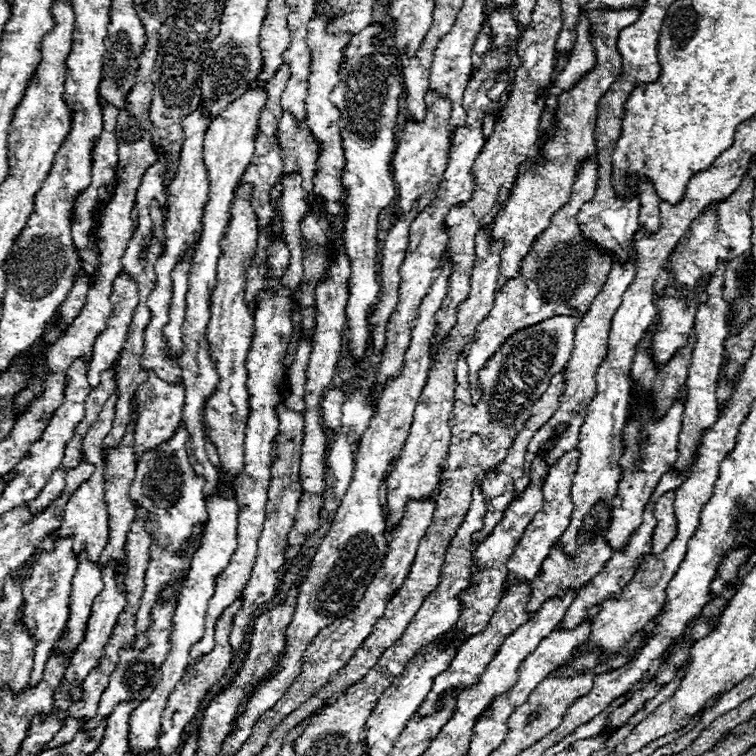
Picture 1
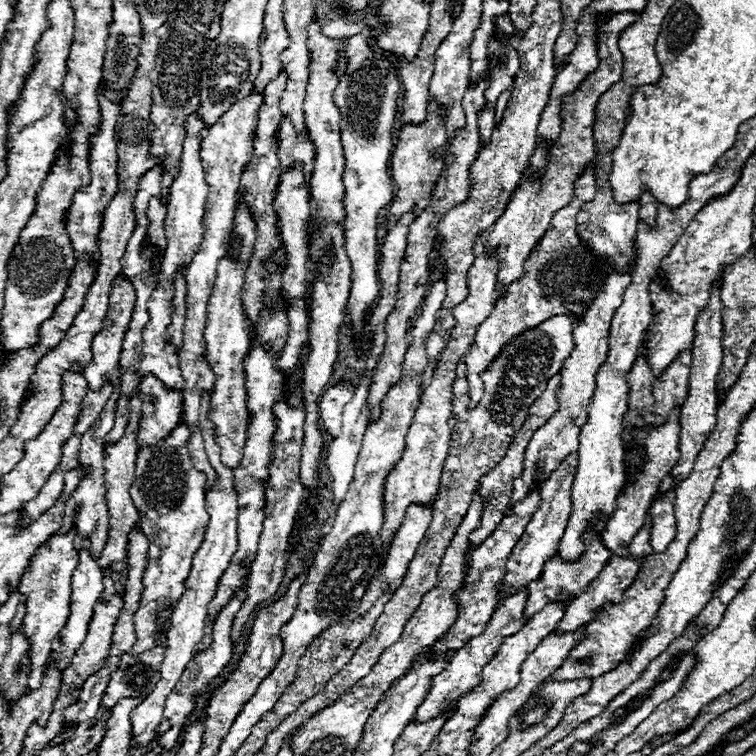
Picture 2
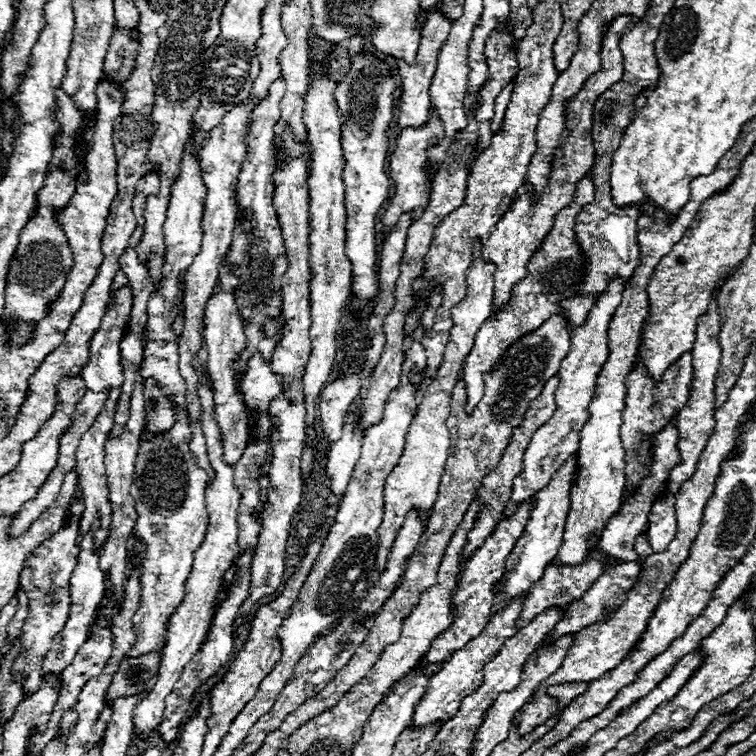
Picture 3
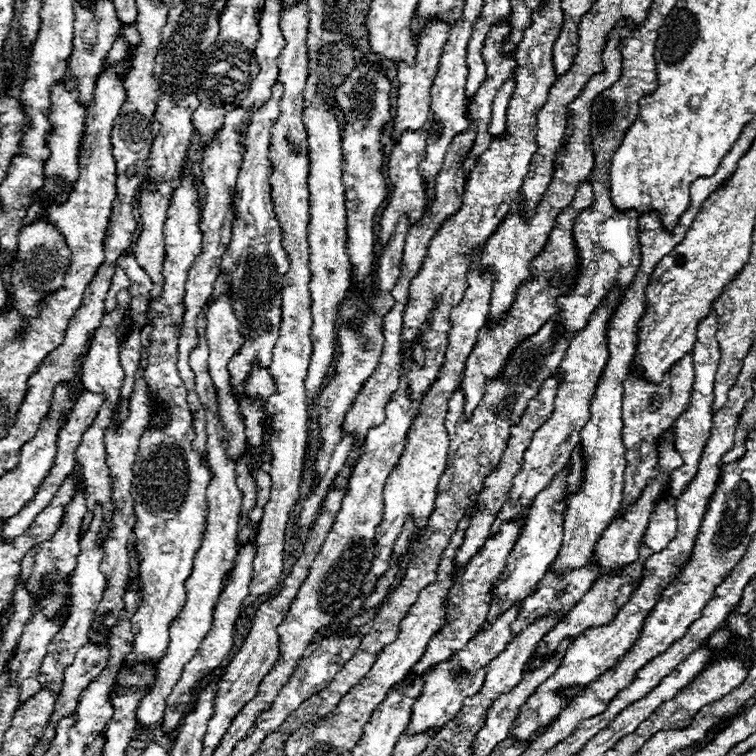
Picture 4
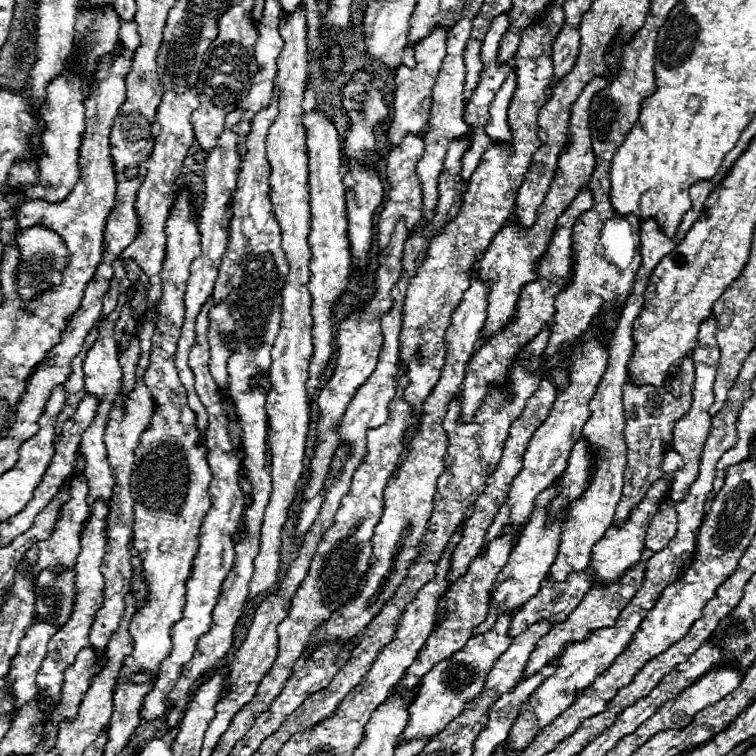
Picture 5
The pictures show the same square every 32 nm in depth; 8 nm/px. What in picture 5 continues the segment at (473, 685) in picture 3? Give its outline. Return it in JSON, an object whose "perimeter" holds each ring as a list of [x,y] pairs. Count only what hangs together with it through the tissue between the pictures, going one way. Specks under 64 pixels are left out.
{"perimeter":[[[516,610],[500,616],[488,632],[472,636],[472,640],[468,640],[468,644],[460,652],[454,652],[448,660],[436,664],[422,678],[422,688],[410,708],[408,728],[404,728],[400,740],[408,740],[412,736],[428,736],[428,738],[436,736],[436,732],[442,732],[448,722],[452,722],[456,716],[460,716],[460,712],[468,706],[466,700],[474,700],[482,692],[486,676],[488,676],[488,668],[492,668],[494,660],[508,648],[508,644],[512,640],[508,630],[510,630],[510,622],[512,622],[514,614],[516,614]]]}

